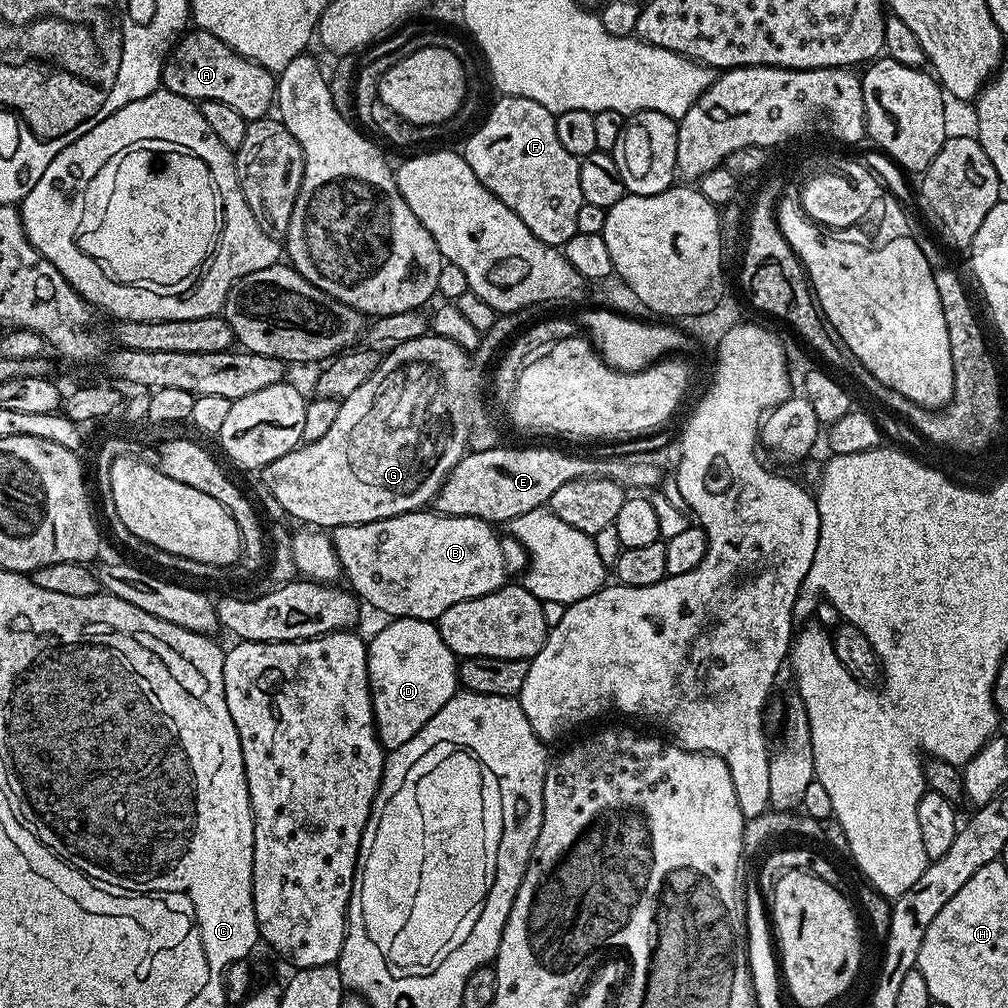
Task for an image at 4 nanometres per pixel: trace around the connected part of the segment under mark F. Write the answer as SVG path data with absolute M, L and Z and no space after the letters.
M501 95L500 101L493 106L488 112L488 117L484 120L484 125L465 142L462 147L462 155L464 161L470 166L470 170L474 170L474 174L495 194L502 202L506 202L506 206L510 206L510 210L514 210L514 214L518 214L518 218L522 218L522 222L526 222L526 226L530 230L530 234L534 234L542 242L553 246L563 246L570 238L574 238L576 227L578 226L578 210L585 204L582 198L582 186L578 183L578 170L580 169L580 160L574 154L570 154L570 150L565 150L562 141L558 138L558 130L556 129L556 116L550 110L546 110L546 106L538 106L538 102L534 102L530 98L522 98L521 96Z

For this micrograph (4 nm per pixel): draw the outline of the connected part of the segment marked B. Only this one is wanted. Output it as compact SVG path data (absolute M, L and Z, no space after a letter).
M421 510L419 512L398 514L394 518L382 518L378 522L338 526L337 528L331 529L330 535L332 538L332 545L340 559L340 567L346 580L348 576L349 582L347 581L347 583L350 585L351 591L355 593L367 607L369 604L370 607L377 608L380 612L385 612L385 617L388 618L405 616L406 618L418 618L419 620L431 620L436 622L439 621L442 614L446 614L446 610L450 610L450 606L458 606L458 602L466 602L470 598L482 598L482 594L490 594L494 590L504 587L506 581L509 579L508 560L504 557L504 544L500 541L500 536L495 531L499 532L487 520L466 518L465 516L443 516L441 512L435 510Z

